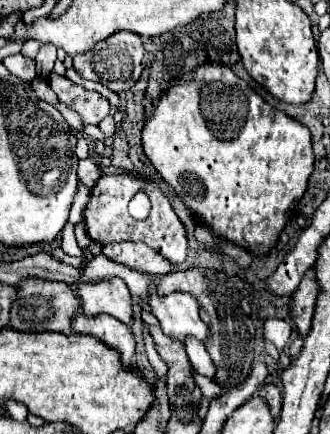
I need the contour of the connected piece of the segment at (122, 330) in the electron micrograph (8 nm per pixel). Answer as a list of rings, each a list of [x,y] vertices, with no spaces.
[[[76,313],[72,317],[72,331],[88,333],[88,335],[98,337],[106,345],[110,345],[110,347],[120,351],[122,363],[126,367],[134,365],[134,347],[136,347],[136,341],[132,337],[130,327],[120,323],[116,317],[110,317],[106,313],[100,313],[100,315]]]

